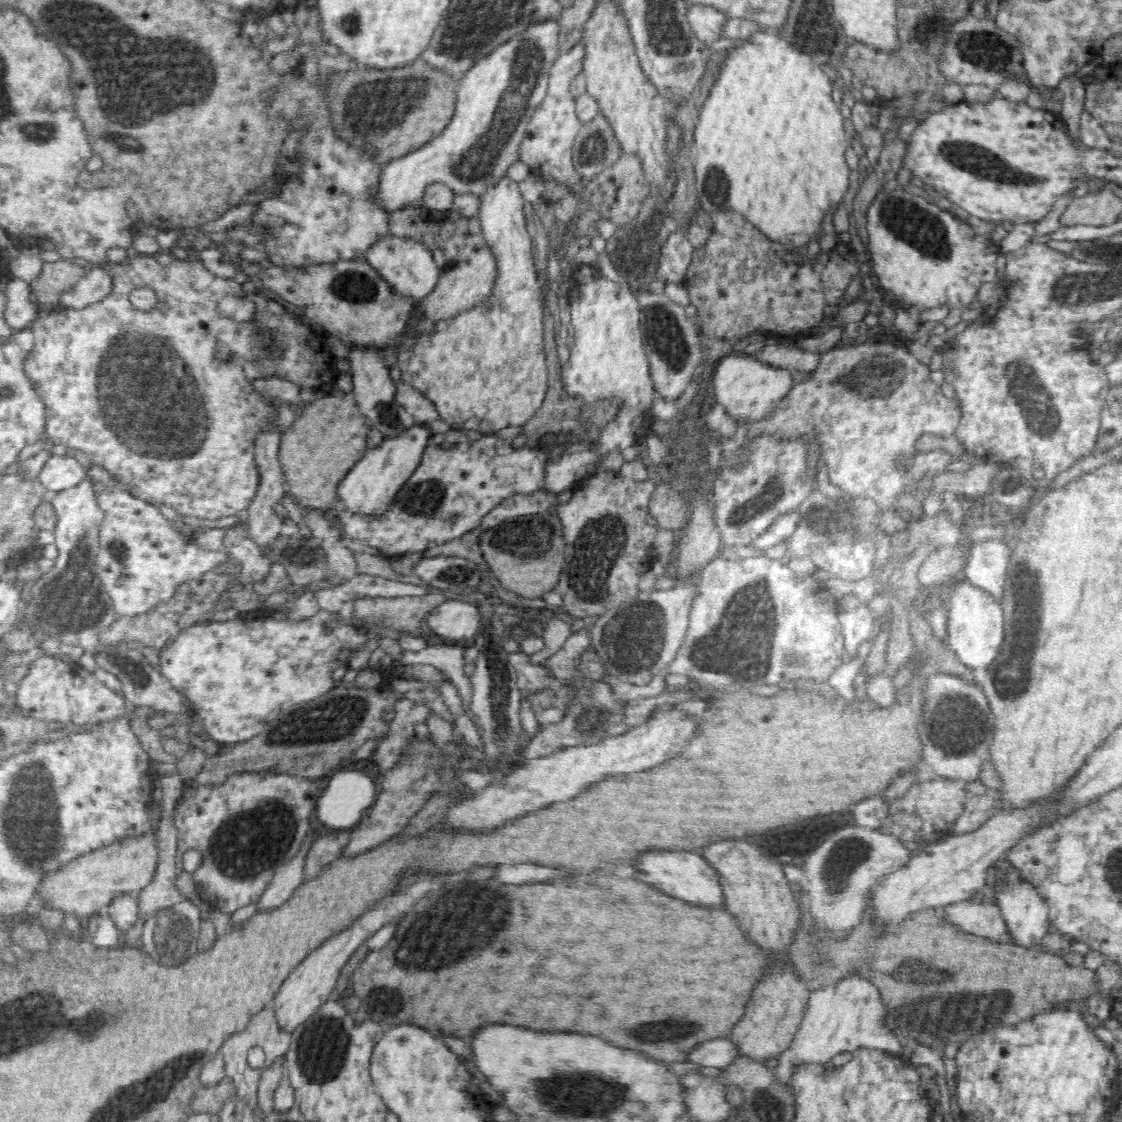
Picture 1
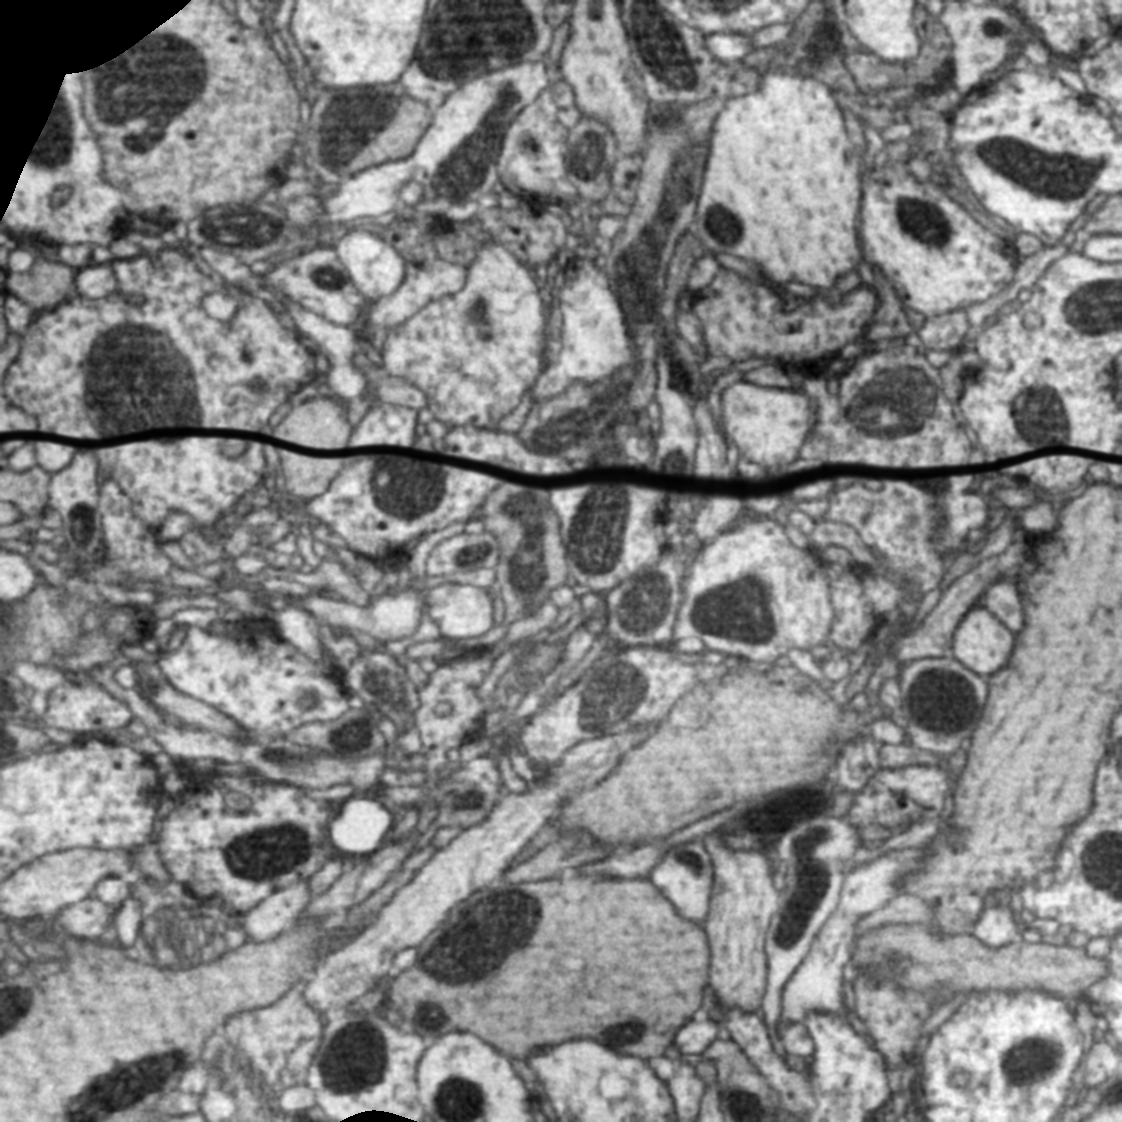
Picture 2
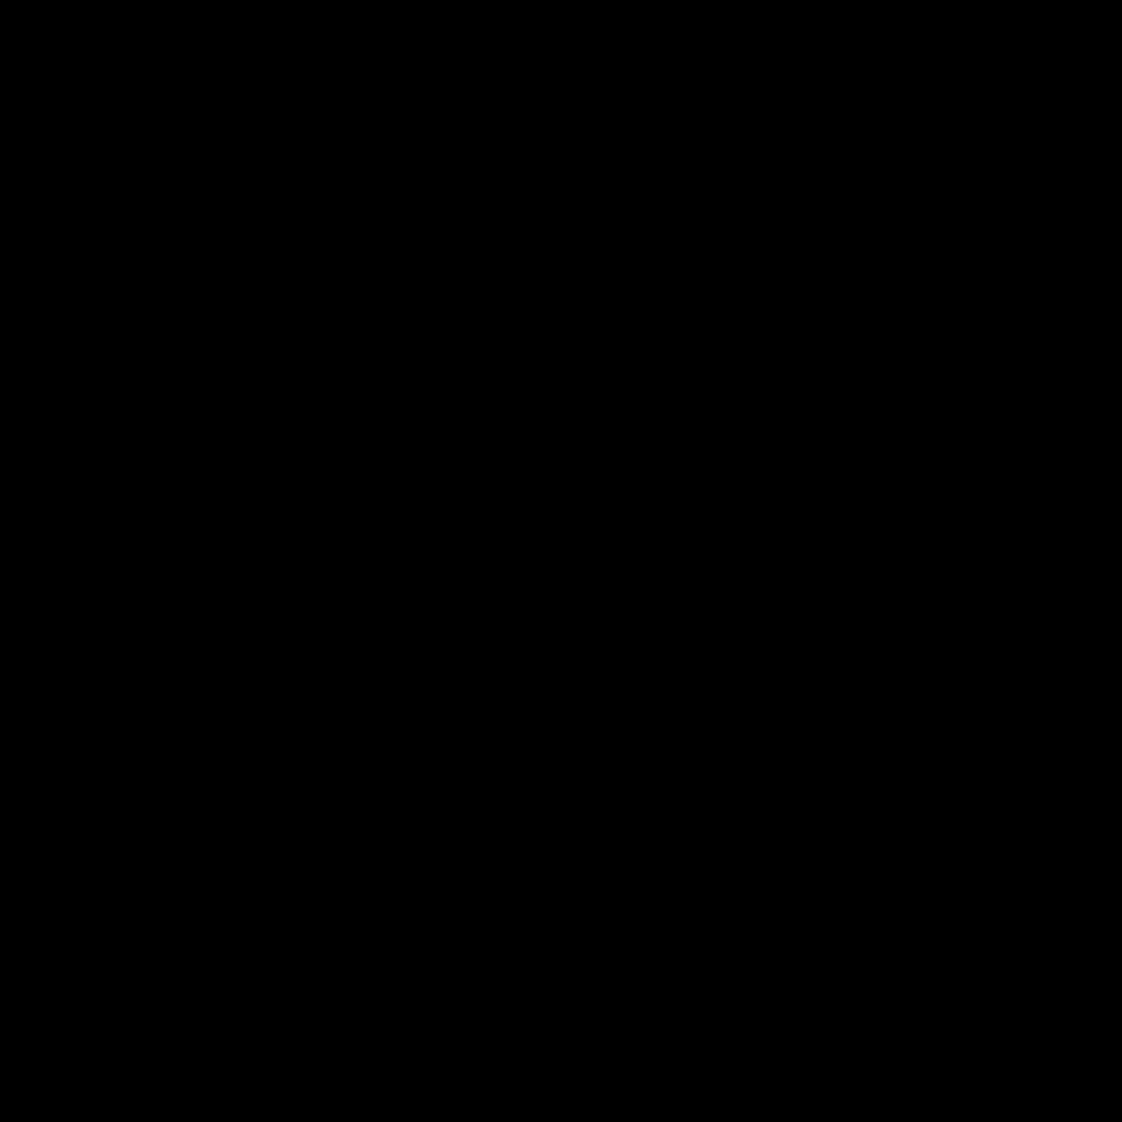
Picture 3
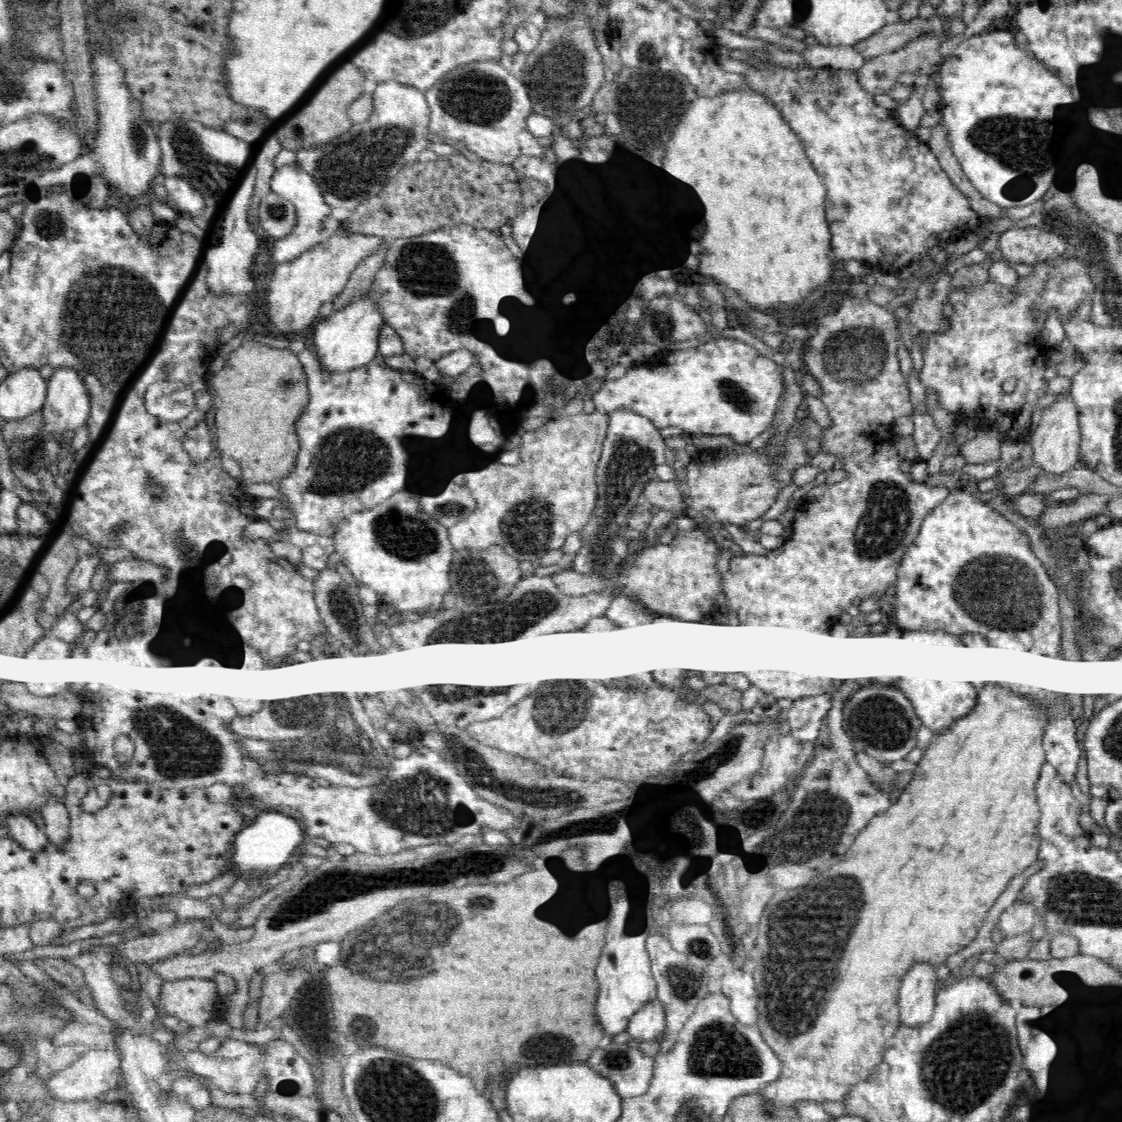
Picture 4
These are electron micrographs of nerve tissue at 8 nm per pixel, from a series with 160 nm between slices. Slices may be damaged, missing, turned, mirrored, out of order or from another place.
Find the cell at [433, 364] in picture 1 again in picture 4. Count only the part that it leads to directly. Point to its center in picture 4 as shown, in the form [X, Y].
[462, 289]

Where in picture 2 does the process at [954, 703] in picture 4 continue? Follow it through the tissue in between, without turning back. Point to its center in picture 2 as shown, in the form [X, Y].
[982, 644]

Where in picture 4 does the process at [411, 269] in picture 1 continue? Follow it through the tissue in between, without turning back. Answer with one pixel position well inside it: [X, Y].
[316, 223]

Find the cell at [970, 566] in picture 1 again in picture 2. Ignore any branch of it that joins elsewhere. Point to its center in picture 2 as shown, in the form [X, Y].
[1001, 597]

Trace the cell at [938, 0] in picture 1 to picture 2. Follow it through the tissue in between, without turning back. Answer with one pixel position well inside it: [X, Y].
[932, 68]

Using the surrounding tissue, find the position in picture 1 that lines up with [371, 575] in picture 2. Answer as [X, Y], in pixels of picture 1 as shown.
[373, 577]

